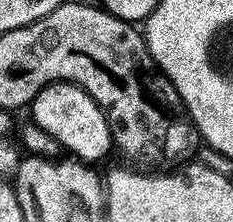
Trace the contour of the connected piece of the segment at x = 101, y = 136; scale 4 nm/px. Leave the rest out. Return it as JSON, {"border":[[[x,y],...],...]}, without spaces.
{"border":[[[48,83],[41,89],[43,91],[39,95],[37,92],[33,96],[28,108],[29,114],[34,114],[31,115],[33,122],[38,123],[44,133],[51,135],[62,146],[63,152],[94,165],[97,164],[97,159],[104,158],[112,151],[108,121],[100,105],[96,105],[96,101],[92,101],[92,97],[84,93],[84,89],[80,89],[75,83]]]}

